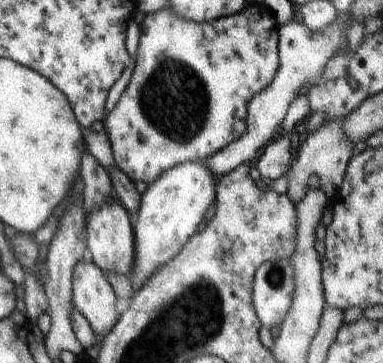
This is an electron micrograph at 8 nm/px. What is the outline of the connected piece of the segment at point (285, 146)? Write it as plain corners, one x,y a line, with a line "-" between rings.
281,134
265,147
265,151
257,161
257,170
261,178
273,183
275,179
288,172
291,162
289,136

